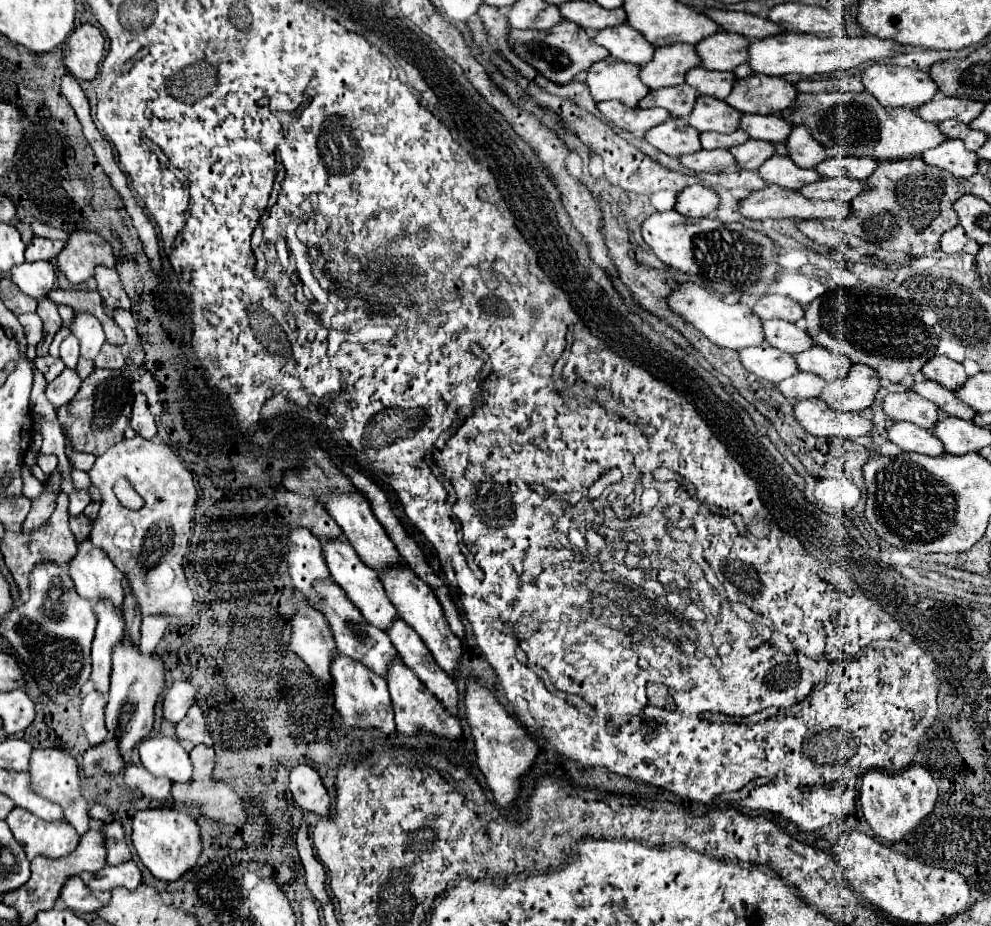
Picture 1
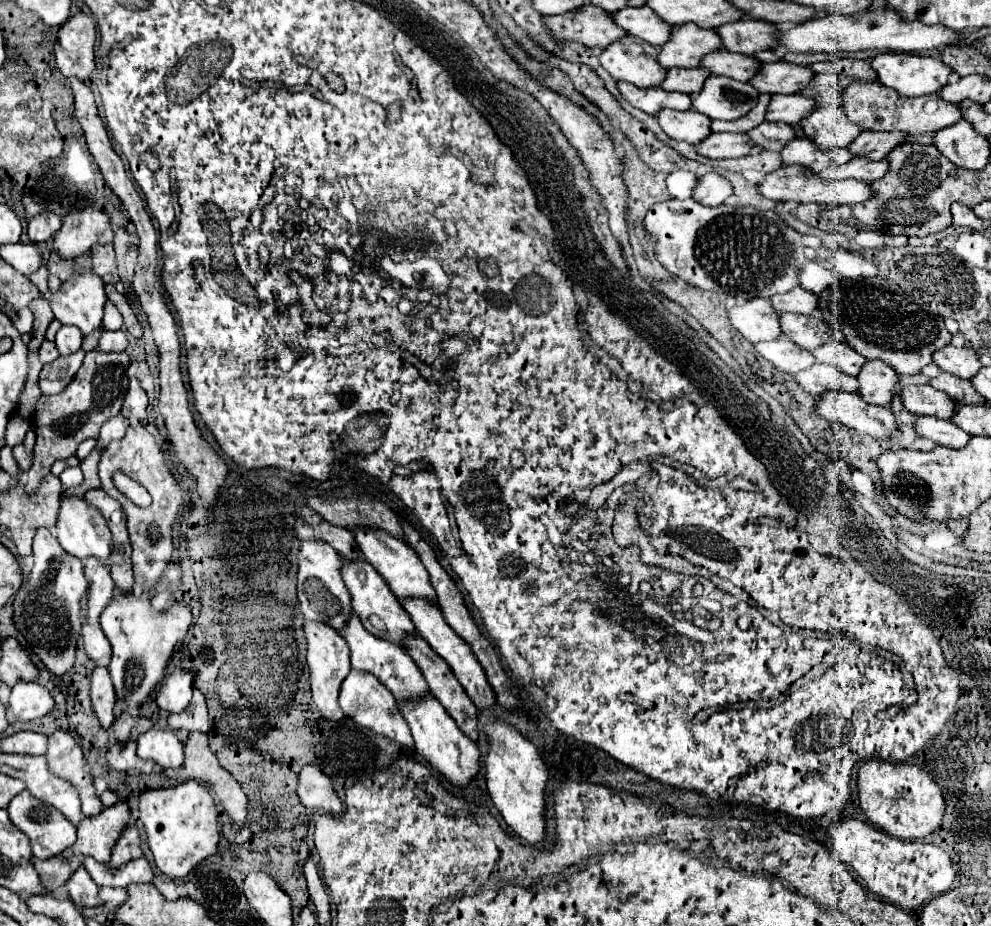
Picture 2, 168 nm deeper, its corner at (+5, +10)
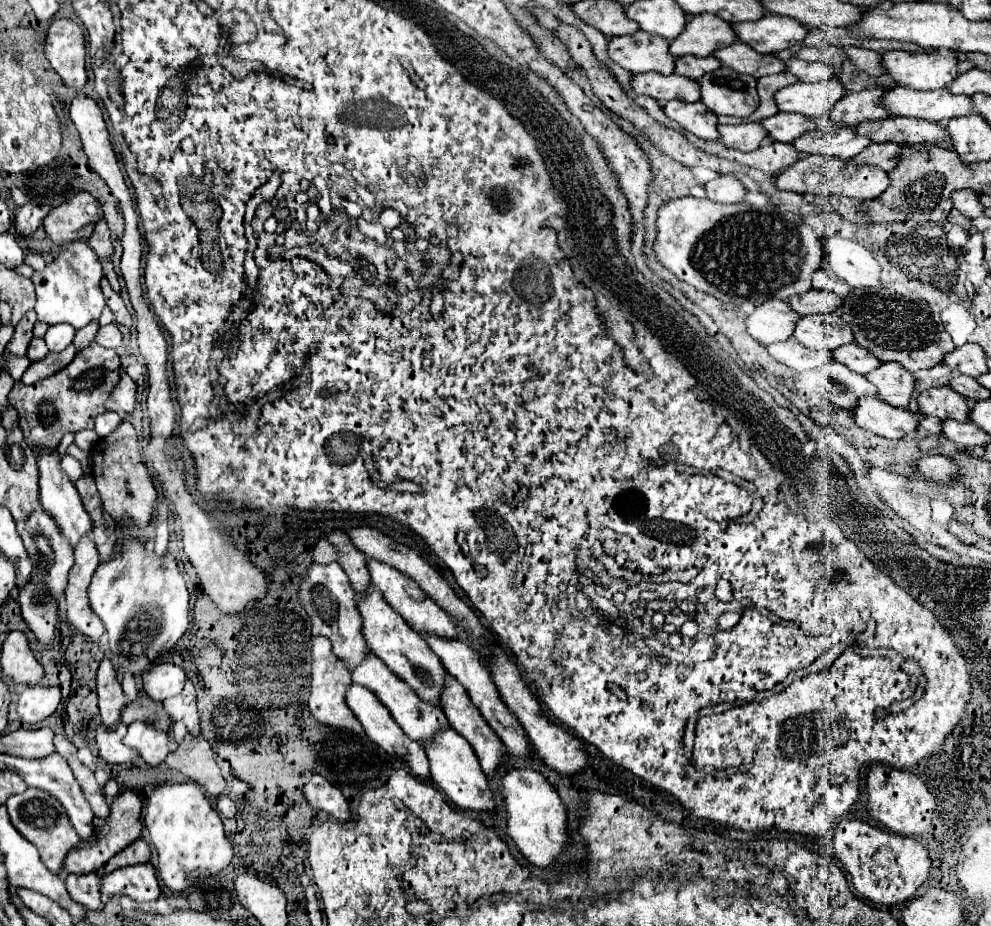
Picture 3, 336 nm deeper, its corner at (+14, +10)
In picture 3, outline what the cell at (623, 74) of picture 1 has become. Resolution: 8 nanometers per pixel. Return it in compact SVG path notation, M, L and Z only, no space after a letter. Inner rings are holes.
M638 30L628 36L614 36L610 40L610 58L632 74L656 70L660 74L674 72L674 56L668 50L670 42L658 34Z

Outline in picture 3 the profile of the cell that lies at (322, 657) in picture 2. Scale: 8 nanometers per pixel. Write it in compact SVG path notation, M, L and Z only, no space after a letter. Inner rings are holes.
M314 636L312 638L312 678L310 678L310 712L314 714L314 718L326 726L334 726L334 728L344 728L344 730L352 730L362 734L362 724L356 720L354 712L348 708L346 704L346 692L348 686L352 684L350 672L344 668L344 662L340 658L334 656L332 648L330 648L330 640L322 638L322 636Z

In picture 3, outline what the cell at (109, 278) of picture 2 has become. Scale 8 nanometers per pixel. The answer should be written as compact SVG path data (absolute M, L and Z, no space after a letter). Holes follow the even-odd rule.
M104 218L96 222L94 232L92 232L92 236L88 238L88 244L90 244L90 248L92 248L92 250L96 250L96 252L98 252L100 262L104 264L104 274L106 274L106 278L110 280L112 288L114 288L116 292L120 292L118 274L114 272L114 266L112 266L112 260L110 260L110 258L112 258L114 248L112 248L112 242L110 242L110 230L108 230L108 226L106 226L106 220L104 220Z

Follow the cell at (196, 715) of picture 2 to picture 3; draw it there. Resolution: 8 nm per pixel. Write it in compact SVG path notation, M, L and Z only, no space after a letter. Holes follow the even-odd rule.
M190 680L186 682L184 690L178 696L164 700L164 708L176 722L184 722L190 734L194 736L200 734L200 714L196 708L196 690Z

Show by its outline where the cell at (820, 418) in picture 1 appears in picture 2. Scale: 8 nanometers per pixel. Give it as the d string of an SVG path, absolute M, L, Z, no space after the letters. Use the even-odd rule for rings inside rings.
M825 392L815 402L815 414L827 422L841 422L851 430L875 438L889 438L897 428L889 408L865 404L851 392Z

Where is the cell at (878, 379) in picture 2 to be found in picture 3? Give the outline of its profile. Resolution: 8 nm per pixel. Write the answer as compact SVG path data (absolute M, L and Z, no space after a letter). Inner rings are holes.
M886 362L876 368L876 372L866 374L866 378L878 388L878 398L888 404L896 404L898 408L908 406L916 386L916 378L898 362Z

